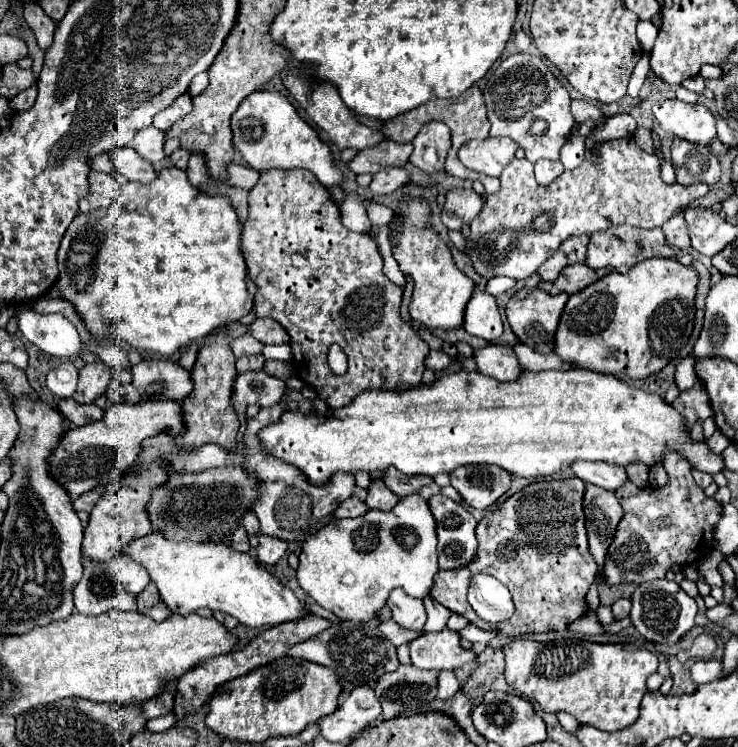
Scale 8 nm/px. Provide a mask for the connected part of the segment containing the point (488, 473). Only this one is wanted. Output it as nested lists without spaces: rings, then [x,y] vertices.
[[[465,465],[449,477],[463,501],[475,509],[487,509],[511,485],[511,475],[495,465]]]

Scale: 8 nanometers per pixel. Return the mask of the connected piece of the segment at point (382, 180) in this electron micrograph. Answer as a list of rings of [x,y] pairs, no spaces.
[[[389,167],[381,169],[381,173],[373,175],[373,181],[369,185],[369,191],[373,195],[389,195],[409,183],[409,173],[401,167]]]

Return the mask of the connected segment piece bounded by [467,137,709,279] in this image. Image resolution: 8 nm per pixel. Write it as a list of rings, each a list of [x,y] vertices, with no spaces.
[[[633,137],[605,141],[595,161],[587,163],[585,159],[573,171],[563,171],[561,177],[557,177],[547,187],[537,185],[533,177],[533,163],[529,163],[527,159],[515,159],[501,173],[499,179],[501,179],[501,189],[487,197],[487,203],[481,215],[477,215],[477,219],[473,219],[471,223],[471,235],[467,239],[467,249],[475,265],[475,271],[483,275],[485,279],[491,279],[497,275],[507,275],[513,279],[531,277],[539,269],[539,265],[545,259],[549,259],[559,249],[559,245],[571,235],[583,235],[583,233],[591,235],[595,231],[603,231],[603,229],[623,225],[623,223],[633,225],[633,227],[645,227],[645,229],[661,227],[671,215],[679,213],[691,201],[707,195],[709,191],[705,183],[689,185],[689,187],[679,185],[679,183],[665,185],[659,177],[657,157],[641,151]]]

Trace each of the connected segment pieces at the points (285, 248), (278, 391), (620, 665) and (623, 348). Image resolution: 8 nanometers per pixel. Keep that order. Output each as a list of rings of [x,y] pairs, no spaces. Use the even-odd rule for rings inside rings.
[[[271,169],[261,173],[259,183],[249,191],[249,219],[243,227],[243,255],[249,267],[249,275],[257,285],[257,293],[255,293],[255,315],[257,317],[271,317],[275,321],[279,321],[285,331],[291,337],[291,351],[293,351],[293,367],[295,367],[295,375],[311,385],[317,391],[317,397],[321,401],[327,403],[327,407],[331,409],[339,409],[343,405],[347,405],[353,397],[357,397],[359,393],[363,393],[365,389],[409,389],[413,385],[417,385],[423,377],[425,371],[425,357],[429,353],[429,345],[419,337],[419,333],[409,327],[403,319],[401,319],[401,297],[403,297],[403,289],[397,287],[395,283],[391,283],[385,273],[383,273],[383,259],[379,255],[377,243],[369,233],[353,233],[347,227],[343,227],[341,223],[341,213],[337,209],[337,205],[333,203],[329,191],[317,181],[317,177],[313,177],[313,173],[305,171],[305,169],[293,169],[293,171],[279,171],[279,169]],[[333,343],[339,343],[343,347],[343,351],[347,353],[349,359],[349,369],[343,375],[335,375],[331,373],[329,365],[327,365],[327,351]]]
[[[265,371],[241,373],[235,379],[233,401],[239,405],[271,407],[281,399],[283,391],[285,391],[285,381],[271,377]]]
[[[511,639],[503,645],[505,651],[505,677],[511,689],[521,693],[527,699],[533,699],[541,705],[543,711],[557,713],[567,711],[579,723],[589,723],[599,729],[625,729],[633,725],[639,717],[639,705],[647,693],[647,677],[657,671],[657,657],[633,643],[591,643],[579,639],[557,639],[557,641],[531,641],[531,639]]]
[[[645,259],[625,275],[613,271],[605,279],[581,289],[581,293],[569,295],[561,313],[553,351],[565,363],[573,363],[575,367],[609,373],[621,379],[645,379],[661,371],[669,361],[677,359],[679,351],[689,341],[695,321],[697,281],[697,271],[693,267],[679,265],[677,259]]]

